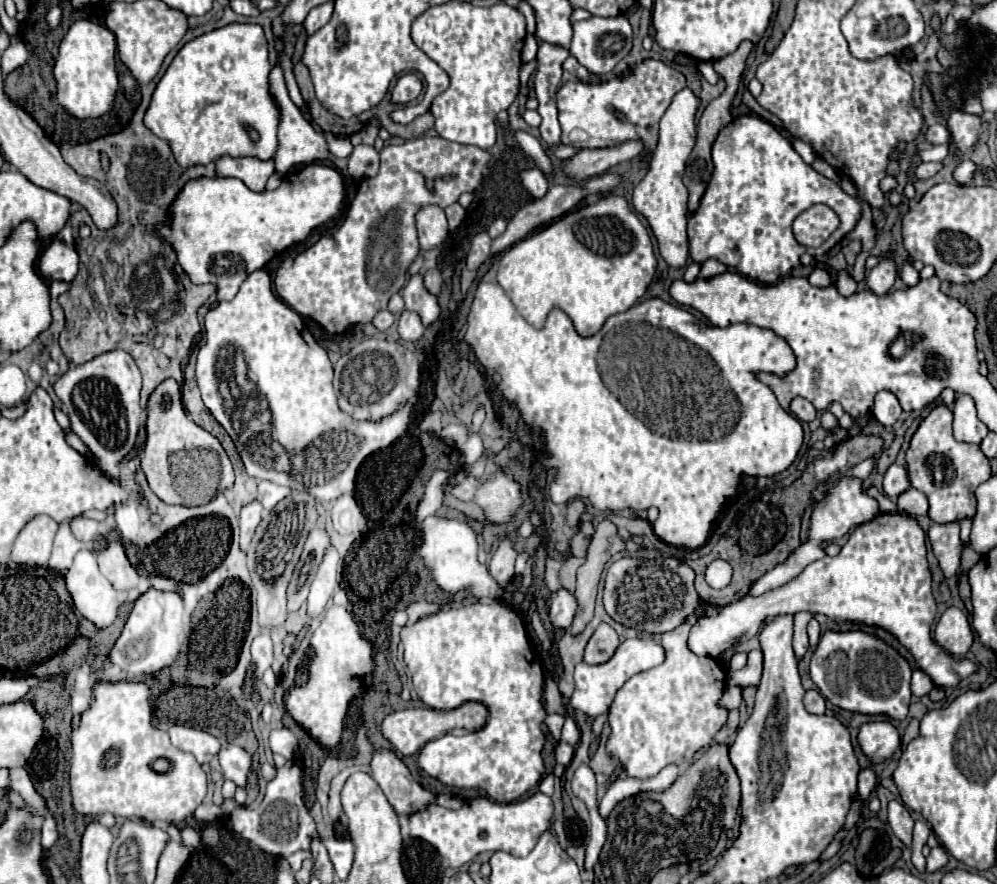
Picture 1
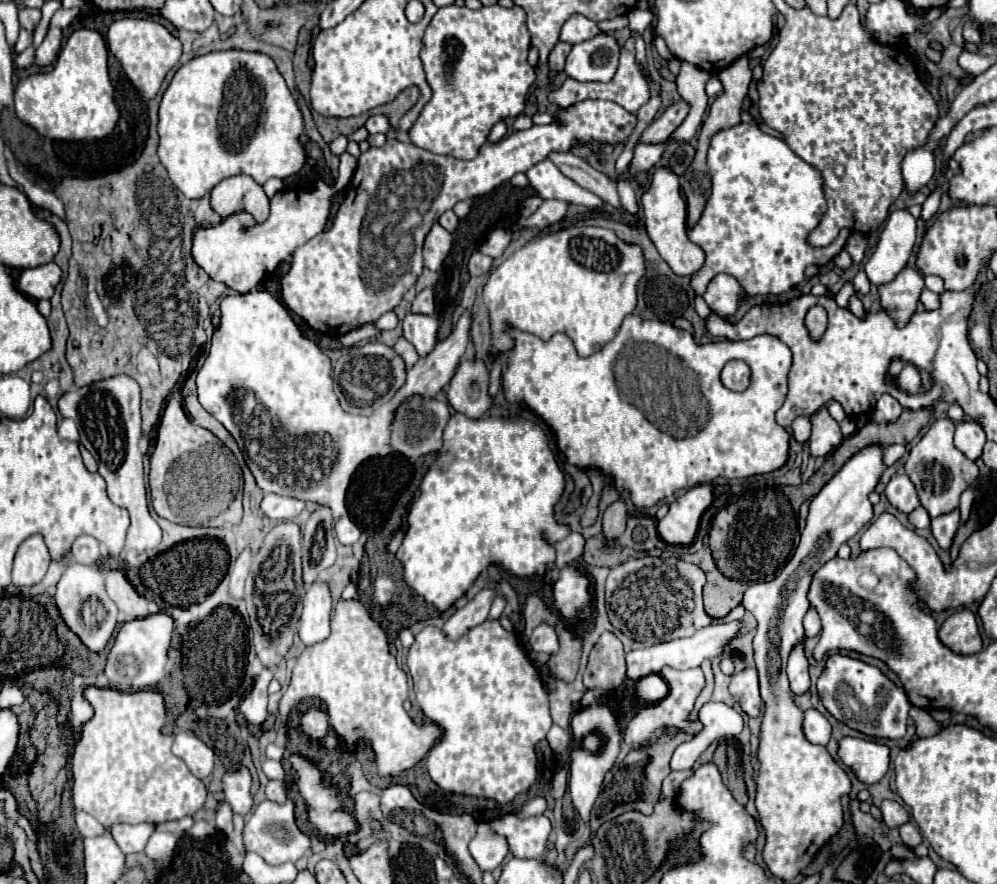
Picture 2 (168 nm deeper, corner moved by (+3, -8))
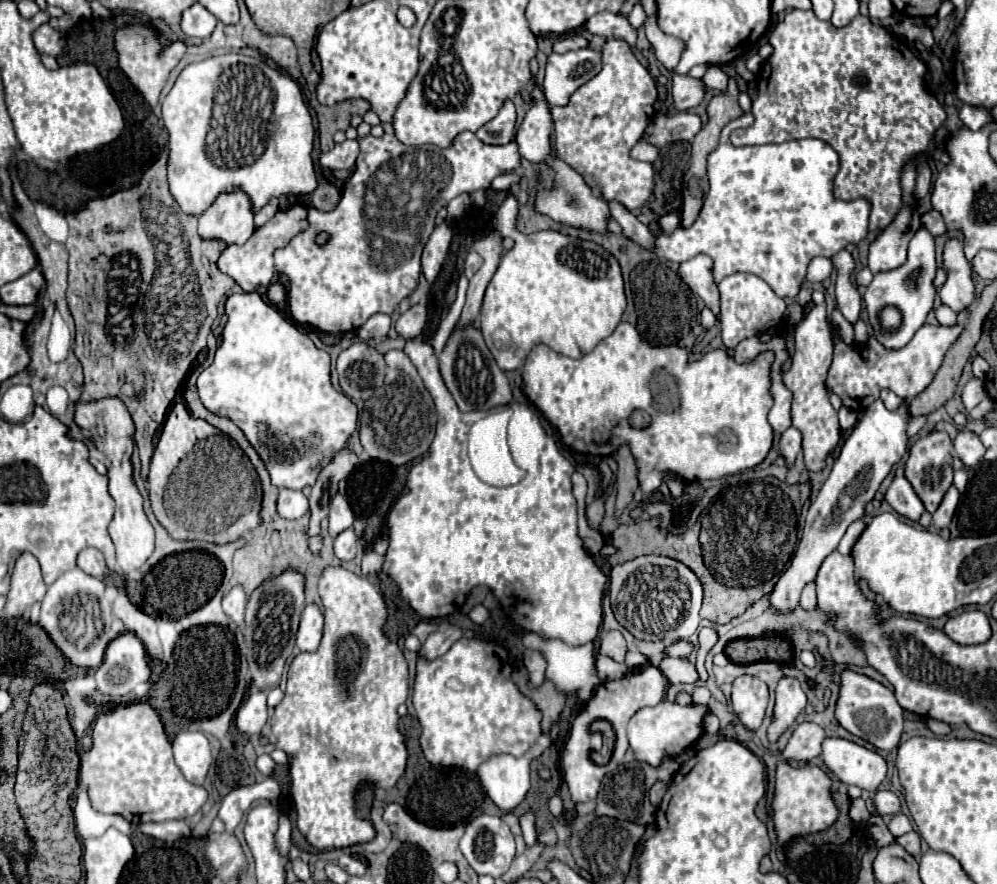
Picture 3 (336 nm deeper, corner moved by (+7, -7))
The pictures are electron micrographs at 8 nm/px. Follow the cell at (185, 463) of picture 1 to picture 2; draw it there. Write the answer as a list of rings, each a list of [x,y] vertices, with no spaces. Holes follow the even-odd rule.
[[[171,394],[163,412],[163,418],[159,422],[157,430],[157,442],[151,454],[151,472],[149,472],[149,488],[151,488],[151,504],[155,512],[169,520],[177,522],[181,526],[225,526],[229,524],[239,524],[243,516],[243,472],[239,468],[237,458],[233,452],[209,430],[195,426],[185,410],[183,410],[183,400],[181,394]]]

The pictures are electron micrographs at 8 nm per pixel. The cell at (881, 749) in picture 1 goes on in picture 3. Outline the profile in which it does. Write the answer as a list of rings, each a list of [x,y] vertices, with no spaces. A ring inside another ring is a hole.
[[[825,739],[823,761],[845,785],[857,785],[865,791],[877,791],[887,775],[887,763],[877,751],[847,739]]]

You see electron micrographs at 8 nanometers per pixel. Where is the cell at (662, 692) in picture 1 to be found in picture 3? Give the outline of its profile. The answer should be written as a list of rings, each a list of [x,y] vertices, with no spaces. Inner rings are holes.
[[[663,659],[659,665],[661,673],[669,679],[671,685],[695,685],[699,681],[699,673],[695,663],[687,659]]]

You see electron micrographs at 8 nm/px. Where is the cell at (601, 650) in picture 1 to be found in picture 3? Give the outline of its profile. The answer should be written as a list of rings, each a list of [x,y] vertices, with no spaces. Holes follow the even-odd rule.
[[[609,631],[601,637],[599,641],[599,653],[601,655],[607,655],[611,657],[613,661],[617,663],[625,663],[625,653],[627,653],[627,647],[625,647],[625,639],[619,631]]]

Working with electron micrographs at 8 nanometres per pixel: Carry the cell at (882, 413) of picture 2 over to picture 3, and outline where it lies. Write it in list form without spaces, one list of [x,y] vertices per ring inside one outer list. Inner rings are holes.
[[[883,389],[881,391],[881,401],[885,403],[885,407],[889,409],[889,411],[897,411],[899,409],[899,405],[903,403],[903,399],[899,399],[893,391],[889,391],[889,389]]]

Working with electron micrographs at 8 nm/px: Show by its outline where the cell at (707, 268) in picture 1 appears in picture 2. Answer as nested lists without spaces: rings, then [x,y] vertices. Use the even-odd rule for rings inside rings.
[[[717,274],[703,294],[709,308],[721,318],[731,318],[737,312],[741,298],[745,296],[747,292],[743,290],[743,286],[729,274]]]

